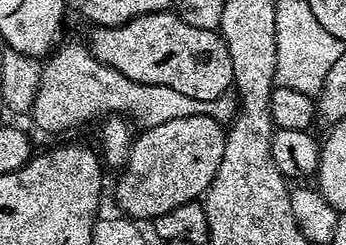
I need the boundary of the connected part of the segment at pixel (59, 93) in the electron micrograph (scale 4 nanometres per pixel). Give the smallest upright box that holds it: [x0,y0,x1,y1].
[31,42,239,131]

